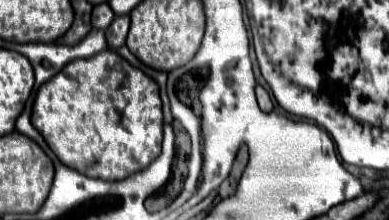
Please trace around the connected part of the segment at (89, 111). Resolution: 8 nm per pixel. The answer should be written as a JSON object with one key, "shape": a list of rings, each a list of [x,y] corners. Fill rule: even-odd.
{"shape":[[[102,51],[88,59],[70,61],[56,77],[46,81],[32,105],[32,125],[42,133],[52,153],[70,169],[106,181],[120,181],[146,169],[162,145],[162,101],[158,83],[140,69],[132,67],[116,51]]]}

